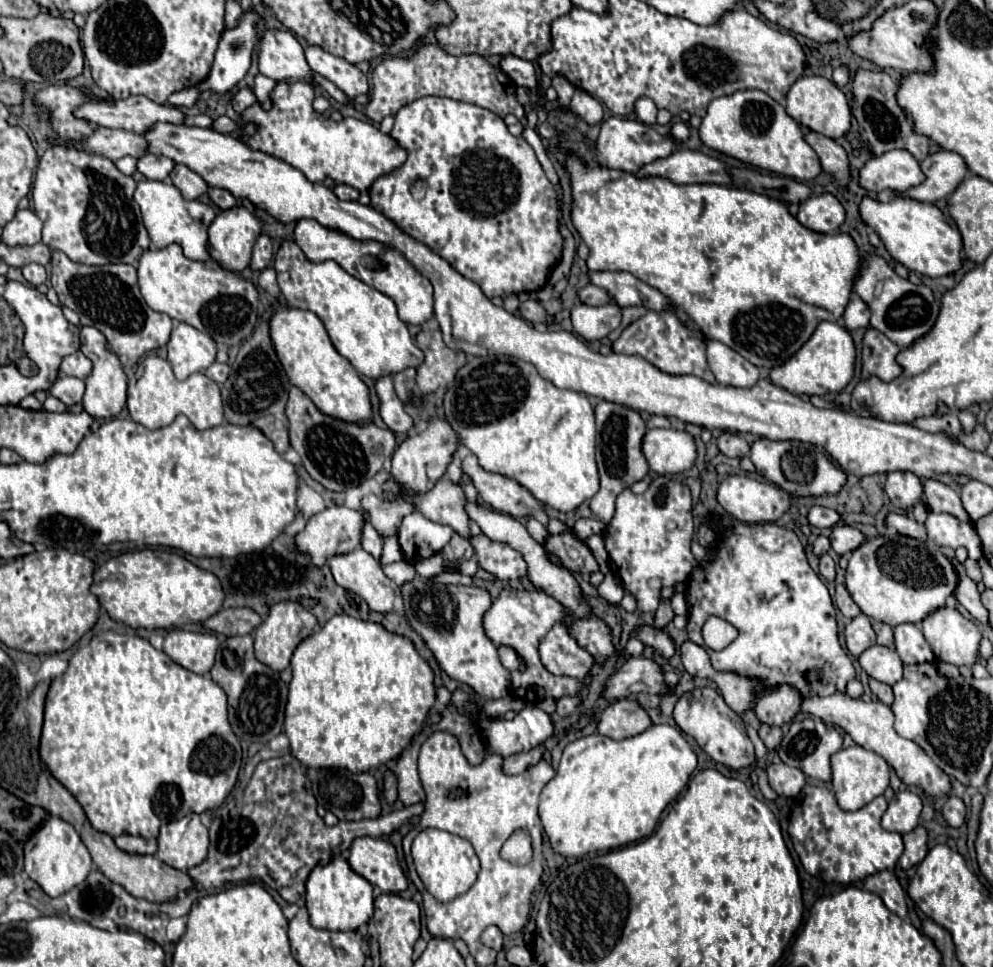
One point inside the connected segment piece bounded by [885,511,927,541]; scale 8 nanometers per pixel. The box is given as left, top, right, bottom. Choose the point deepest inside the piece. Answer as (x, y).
(905, 525)

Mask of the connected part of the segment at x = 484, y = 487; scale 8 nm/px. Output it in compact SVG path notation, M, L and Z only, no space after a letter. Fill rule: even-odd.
M475 455L463 457L461 463L463 463L463 473L471 479L479 497L489 507L493 507L495 511L507 513L511 517L535 517L543 525L547 525L549 519L547 519L547 513L543 511L541 503L517 481L497 475L497 473L483 471L479 467Z

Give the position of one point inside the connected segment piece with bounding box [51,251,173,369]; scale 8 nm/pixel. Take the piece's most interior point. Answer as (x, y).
(107, 297)

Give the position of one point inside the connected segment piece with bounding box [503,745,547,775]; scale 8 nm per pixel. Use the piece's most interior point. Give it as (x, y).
(515, 764)

